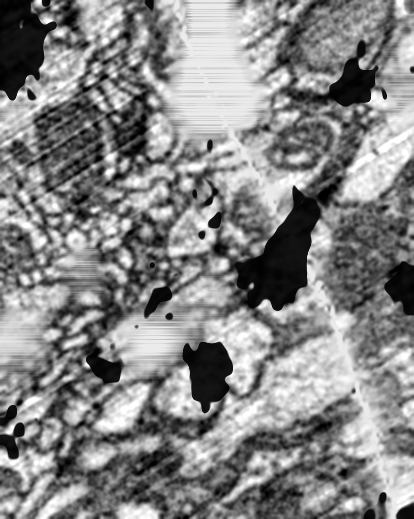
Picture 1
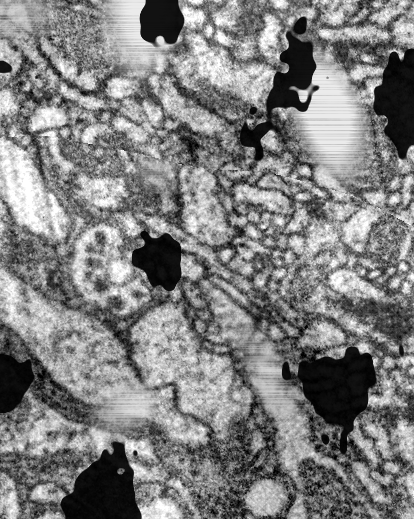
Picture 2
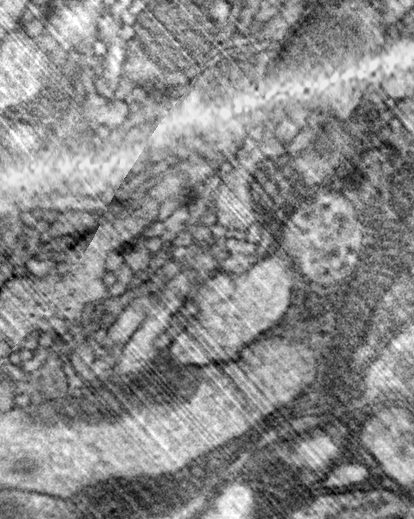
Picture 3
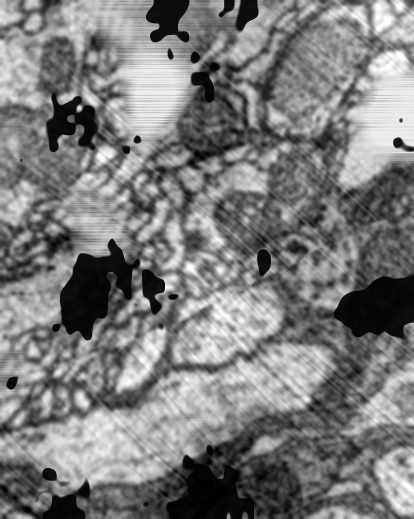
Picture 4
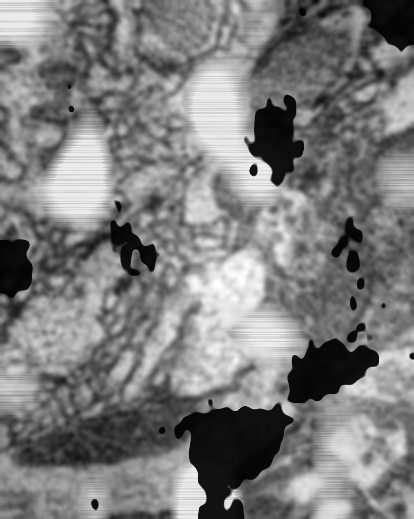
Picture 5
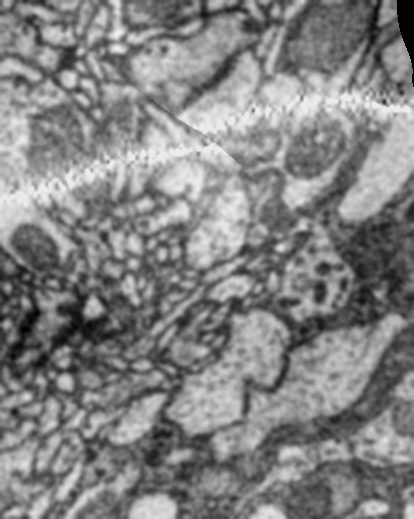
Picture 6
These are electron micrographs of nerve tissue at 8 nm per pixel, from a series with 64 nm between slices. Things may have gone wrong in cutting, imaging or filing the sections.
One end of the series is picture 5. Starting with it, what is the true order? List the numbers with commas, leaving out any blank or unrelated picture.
5, 3, 4, 1, 6, 2

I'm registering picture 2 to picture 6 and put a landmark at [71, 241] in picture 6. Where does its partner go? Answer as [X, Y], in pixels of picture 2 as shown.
[352, 221]

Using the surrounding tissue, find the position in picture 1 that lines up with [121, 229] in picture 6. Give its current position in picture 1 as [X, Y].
[103, 217]

